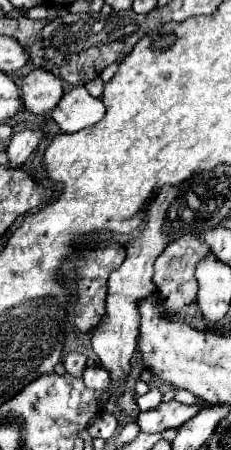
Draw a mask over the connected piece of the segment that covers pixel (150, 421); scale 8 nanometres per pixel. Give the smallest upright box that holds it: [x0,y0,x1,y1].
[139,401,207,433]

